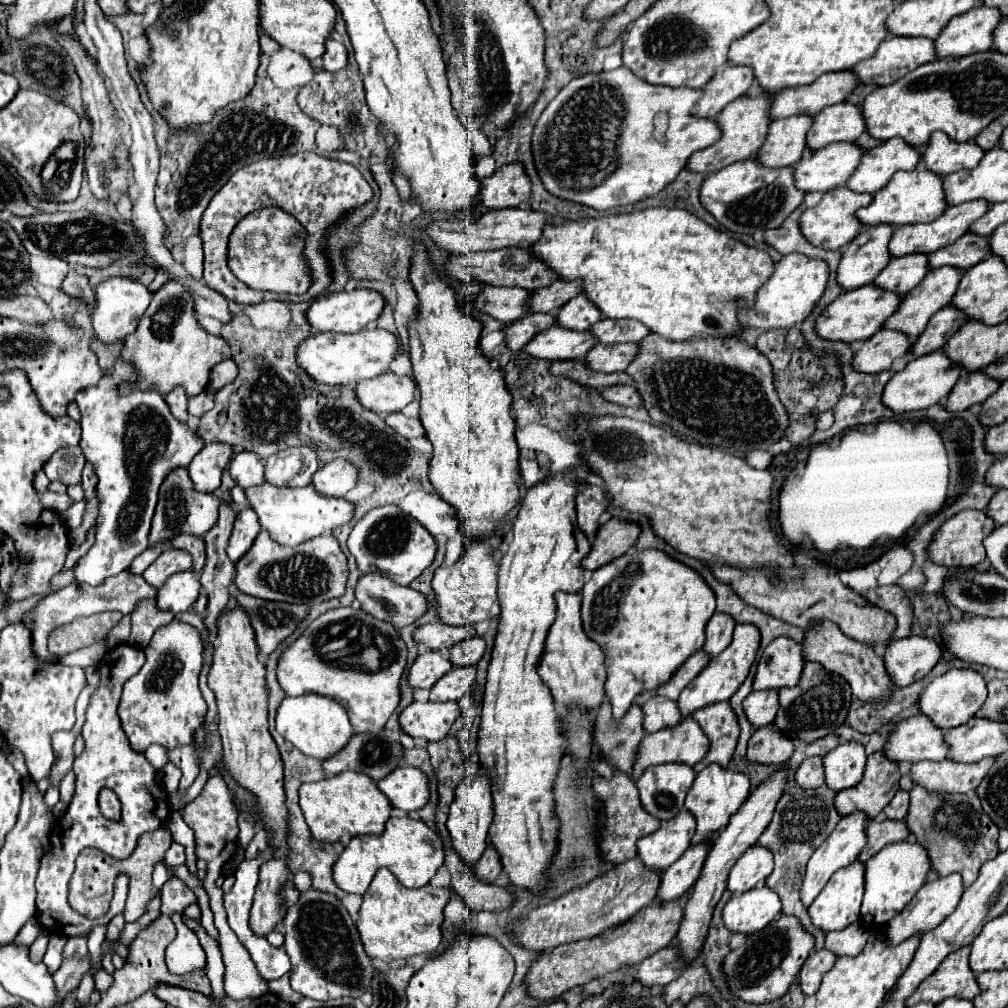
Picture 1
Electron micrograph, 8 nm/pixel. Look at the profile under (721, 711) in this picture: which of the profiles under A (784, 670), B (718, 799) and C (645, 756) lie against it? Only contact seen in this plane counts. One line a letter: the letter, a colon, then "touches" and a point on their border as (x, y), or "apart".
A: apart
B: touches (712, 763)
C: touches (705, 735)

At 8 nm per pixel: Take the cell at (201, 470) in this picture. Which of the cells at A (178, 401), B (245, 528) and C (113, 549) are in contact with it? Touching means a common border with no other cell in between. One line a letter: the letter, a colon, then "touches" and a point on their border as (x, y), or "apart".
A: apart
B: apart
C: touches (195, 454)

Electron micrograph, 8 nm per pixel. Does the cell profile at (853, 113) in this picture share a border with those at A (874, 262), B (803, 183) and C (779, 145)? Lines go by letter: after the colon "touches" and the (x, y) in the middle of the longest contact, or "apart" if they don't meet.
A: apart
B: touches (833, 142)
C: touches (807, 131)

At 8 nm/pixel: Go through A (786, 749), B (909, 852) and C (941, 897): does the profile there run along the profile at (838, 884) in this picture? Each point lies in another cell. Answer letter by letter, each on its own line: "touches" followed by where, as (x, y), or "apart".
A: apart
B: touches (864, 890)
C: apart

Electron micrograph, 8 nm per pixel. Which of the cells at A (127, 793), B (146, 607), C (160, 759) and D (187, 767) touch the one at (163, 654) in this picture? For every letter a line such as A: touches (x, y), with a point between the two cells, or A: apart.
A: touches (119, 702)
B: touches (155, 630)
C: touches (158, 744)
D: touches (181, 746)

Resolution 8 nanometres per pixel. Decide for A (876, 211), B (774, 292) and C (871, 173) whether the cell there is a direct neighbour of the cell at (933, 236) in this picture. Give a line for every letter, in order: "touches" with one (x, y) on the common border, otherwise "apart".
A: touches (922, 222)
B: apart
C: apart

